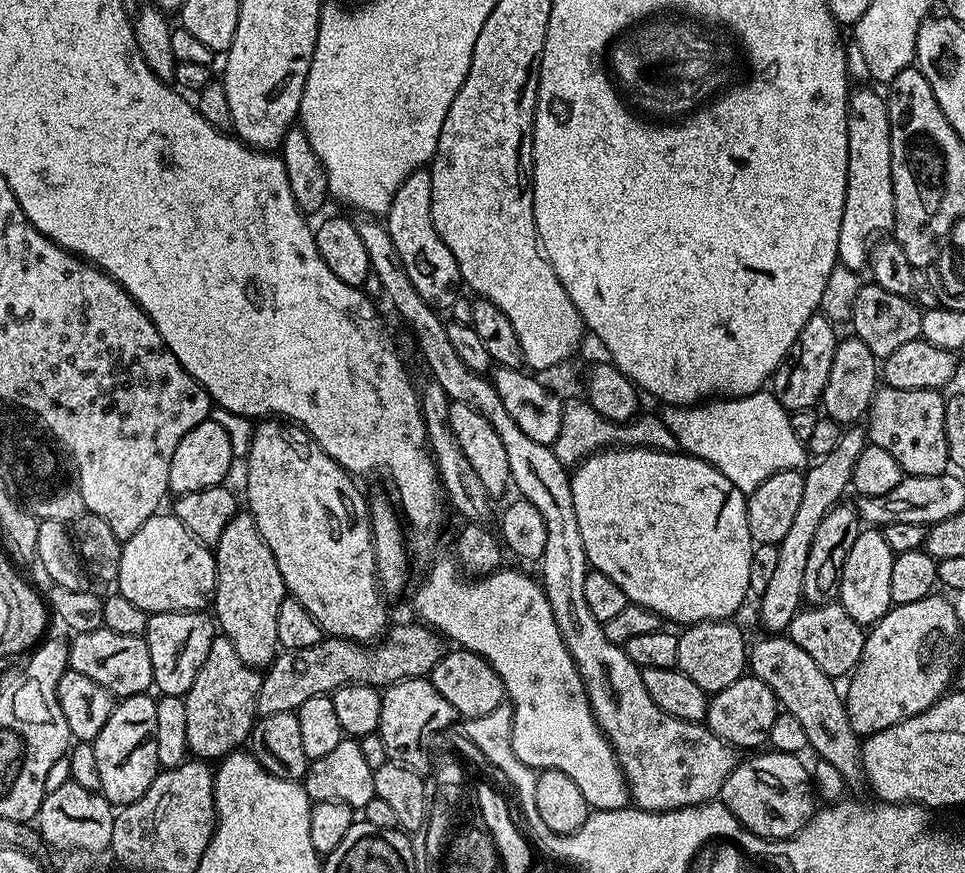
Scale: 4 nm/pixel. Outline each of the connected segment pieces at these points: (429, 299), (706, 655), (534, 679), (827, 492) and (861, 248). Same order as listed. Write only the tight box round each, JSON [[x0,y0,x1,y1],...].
[[386,171,462,310],[676,620,749,694],[412,559,630,812],[758,427,869,633],[838,88,896,272]]

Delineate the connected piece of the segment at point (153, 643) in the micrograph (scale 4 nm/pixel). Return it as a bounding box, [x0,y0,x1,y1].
[143,611,218,696]

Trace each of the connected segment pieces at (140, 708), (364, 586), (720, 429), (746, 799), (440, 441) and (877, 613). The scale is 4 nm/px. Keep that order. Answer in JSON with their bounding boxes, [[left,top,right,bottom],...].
[[91,695,161,806],[244,418,389,645],[660,390,810,494],[720,751,814,840],[420,378,492,525],[838,527,894,626]]

